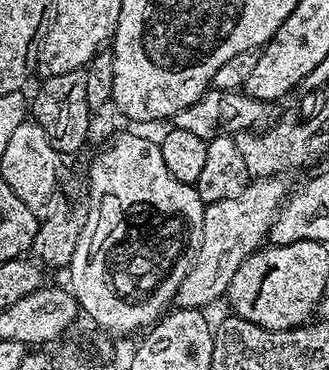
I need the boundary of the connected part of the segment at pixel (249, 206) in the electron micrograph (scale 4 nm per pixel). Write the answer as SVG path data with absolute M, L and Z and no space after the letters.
M283 175L255 177L241 192L211 201L205 207L200 249L191 270L178 286L174 299L176 308L204 310L207 304L227 293L234 274L238 274L238 266L269 239L276 215L290 195L290 187L284 179Z

